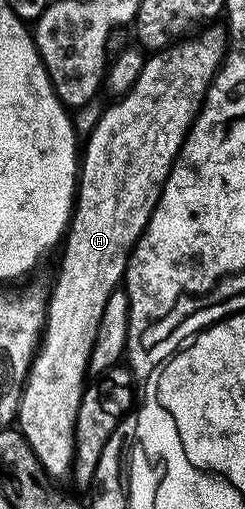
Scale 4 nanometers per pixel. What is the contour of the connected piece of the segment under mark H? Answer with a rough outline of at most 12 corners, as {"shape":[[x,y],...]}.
{"shape":[[228,32],[153,53],[85,137],[18,431],[72,472],[104,305]]}

